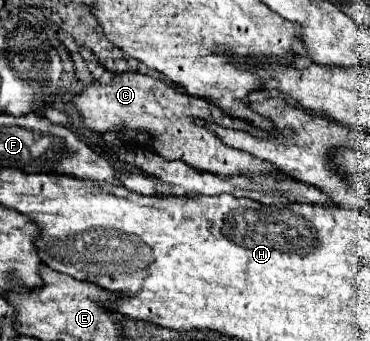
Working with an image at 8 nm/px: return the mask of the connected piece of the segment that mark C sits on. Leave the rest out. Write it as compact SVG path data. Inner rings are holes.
M121 72L121 74L113 74L107 84L93 82L83 92L75 94L71 102L81 114L87 130L107 132L113 130L115 126L131 126L131 128L143 126L143 130L147 130L153 136L151 150L155 150L167 160L183 160L193 168L207 170L221 176L239 174L239 172L261 174L263 170L275 170L273 166L267 166L267 162L259 162L259 158L253 158L247 152L239 152L239 150L231 150L229 146L223 146L223 142L219 142L219 138L215 138L209 130L203 130L193 124L193 118L203 118L233 130L249 130L247 120L227 116L219 108L211 106L211 102L207 102L205 98L189 96L163 80L143 76L137 72Z

